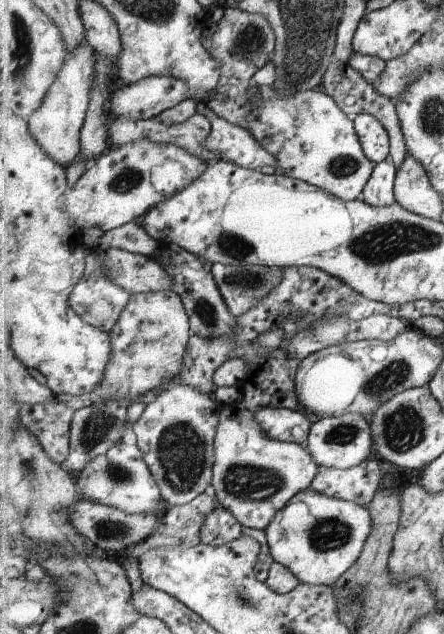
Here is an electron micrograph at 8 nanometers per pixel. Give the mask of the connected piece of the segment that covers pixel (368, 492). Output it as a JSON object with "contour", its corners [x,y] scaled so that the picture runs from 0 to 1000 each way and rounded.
{"contour":[[[840,719],[802,737],[768,741],[718,735],[718,748],[698,771],[739,784],[833,797],[860,762],[860,737]]]}

